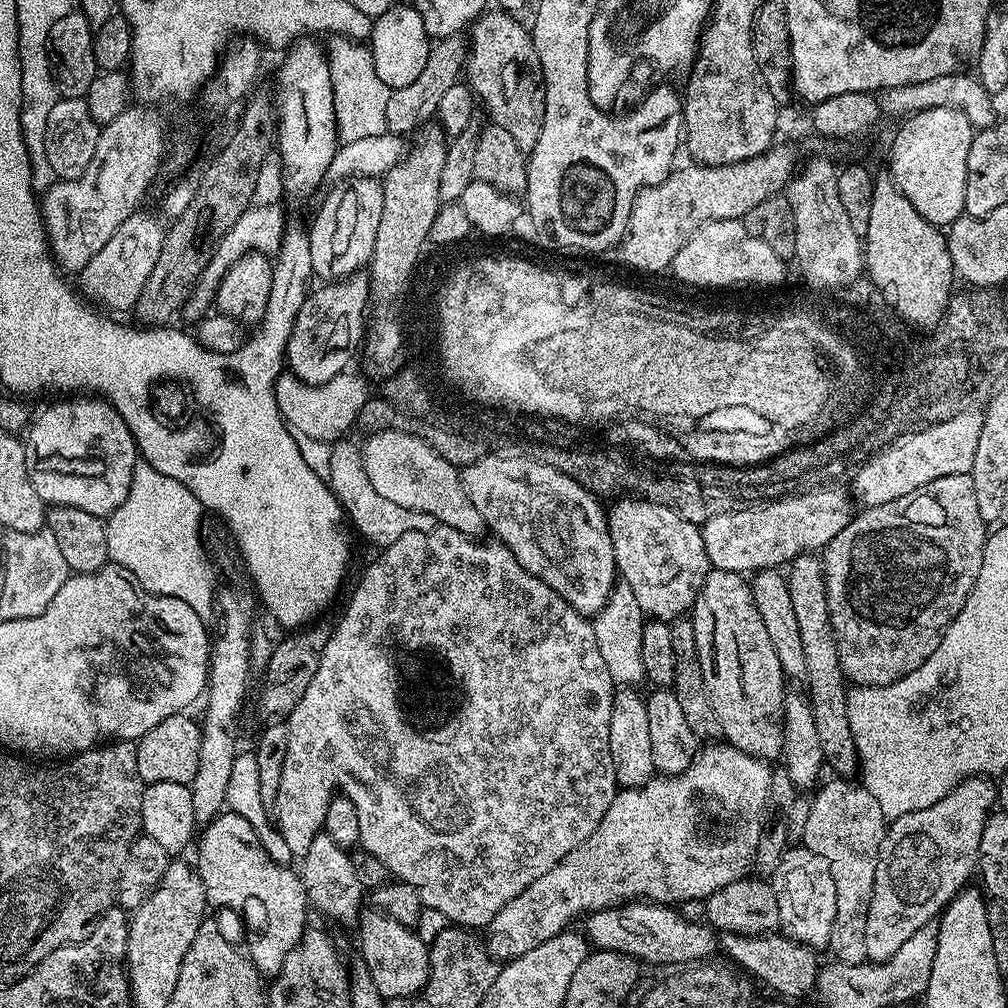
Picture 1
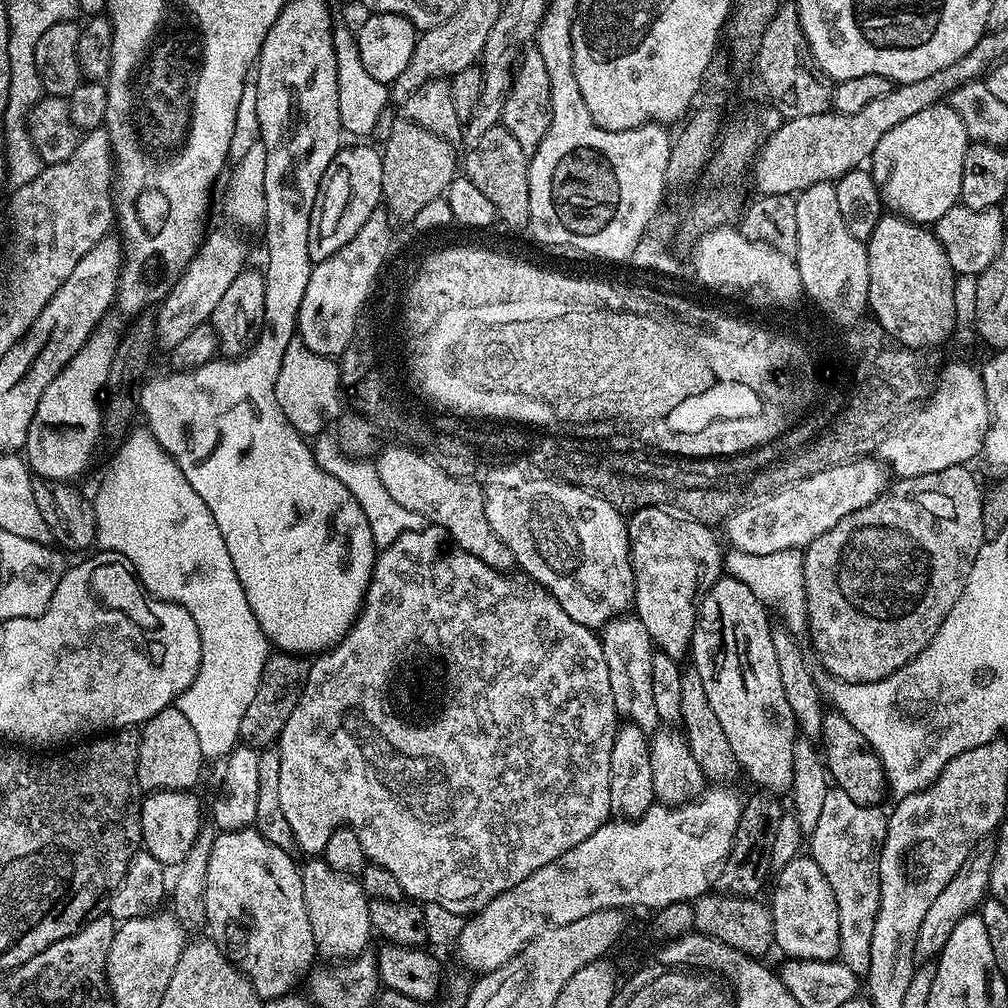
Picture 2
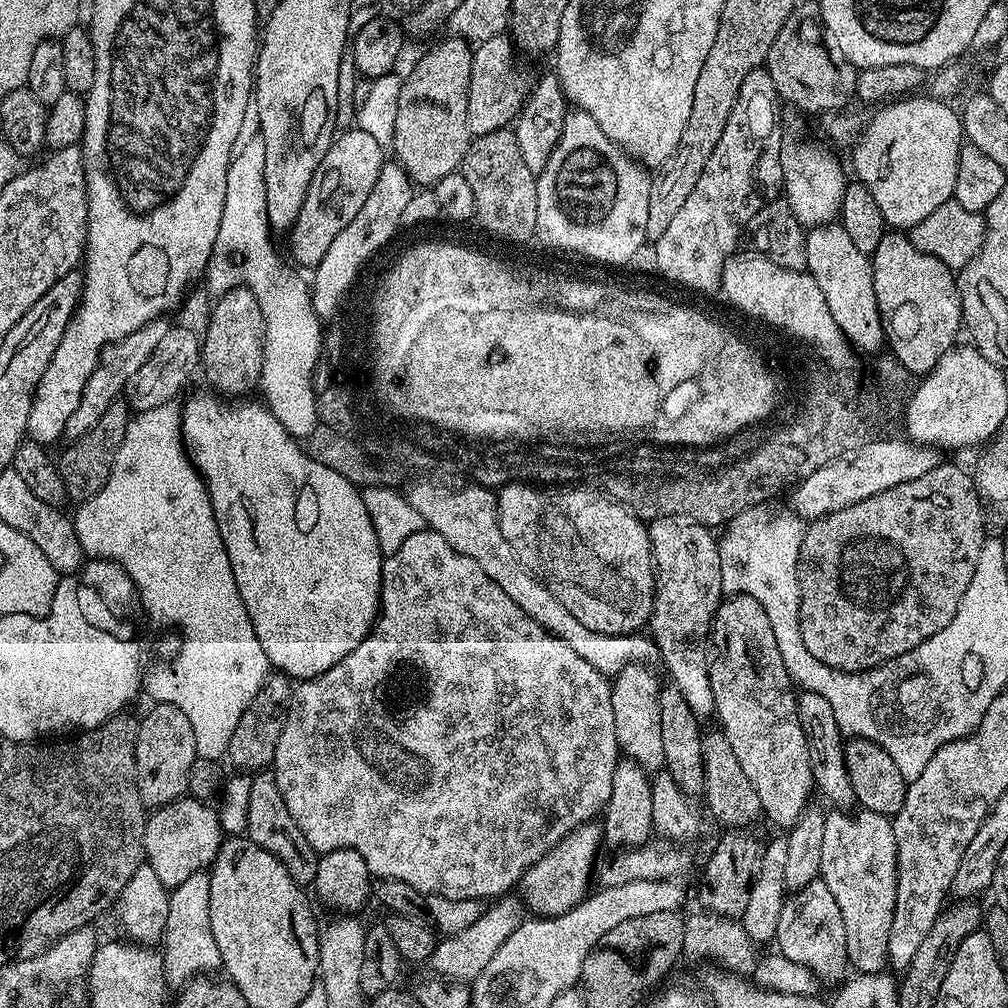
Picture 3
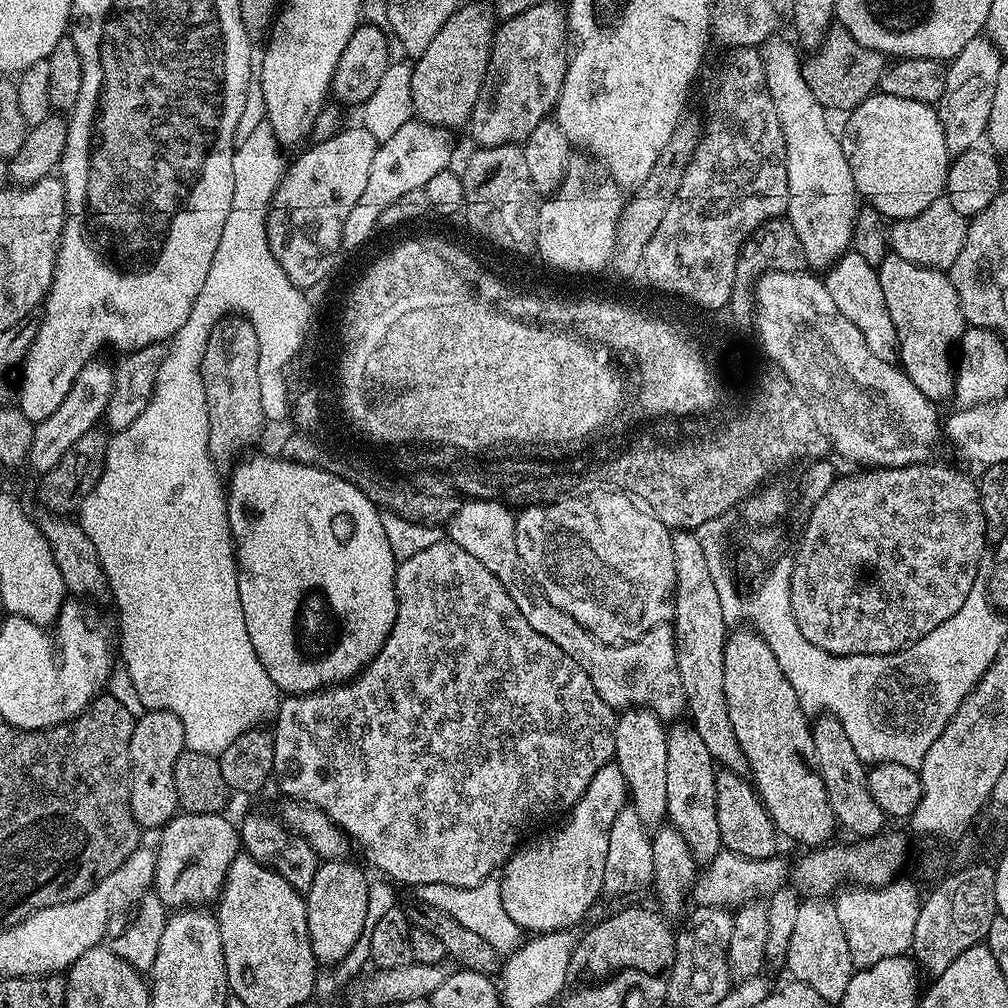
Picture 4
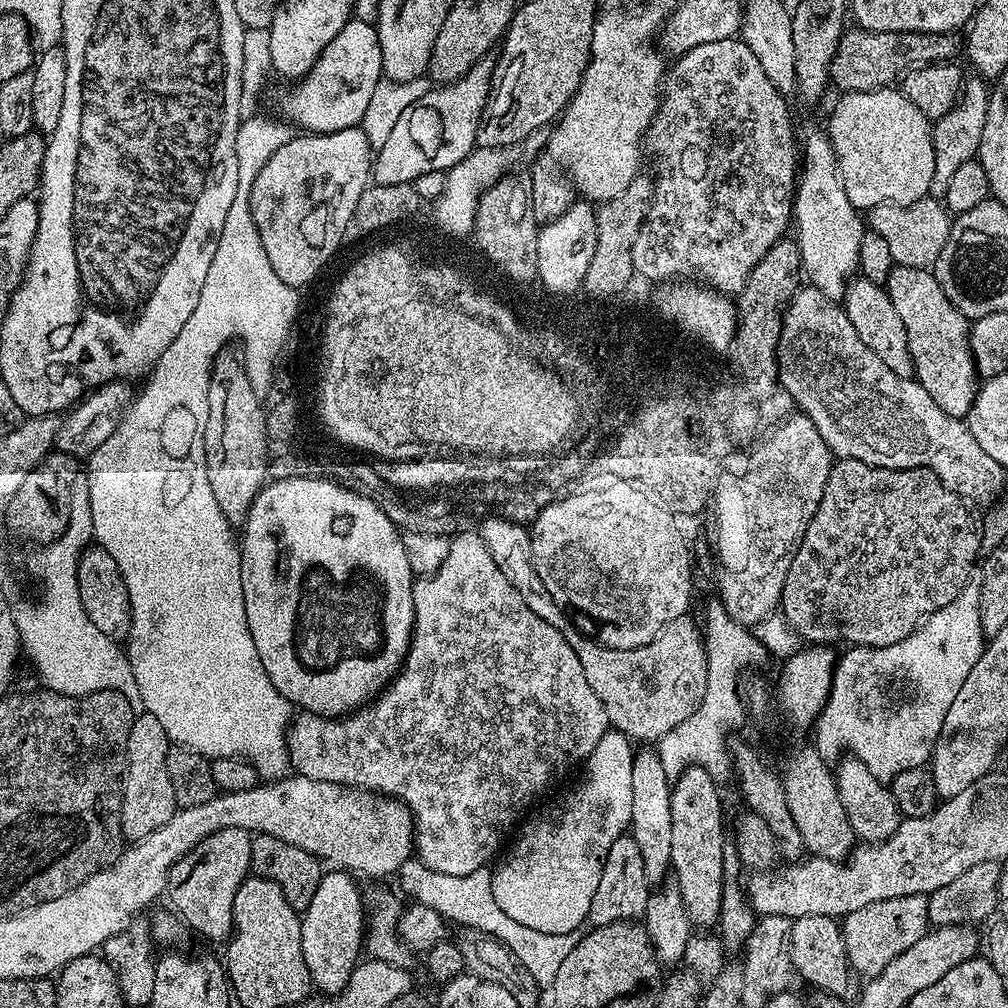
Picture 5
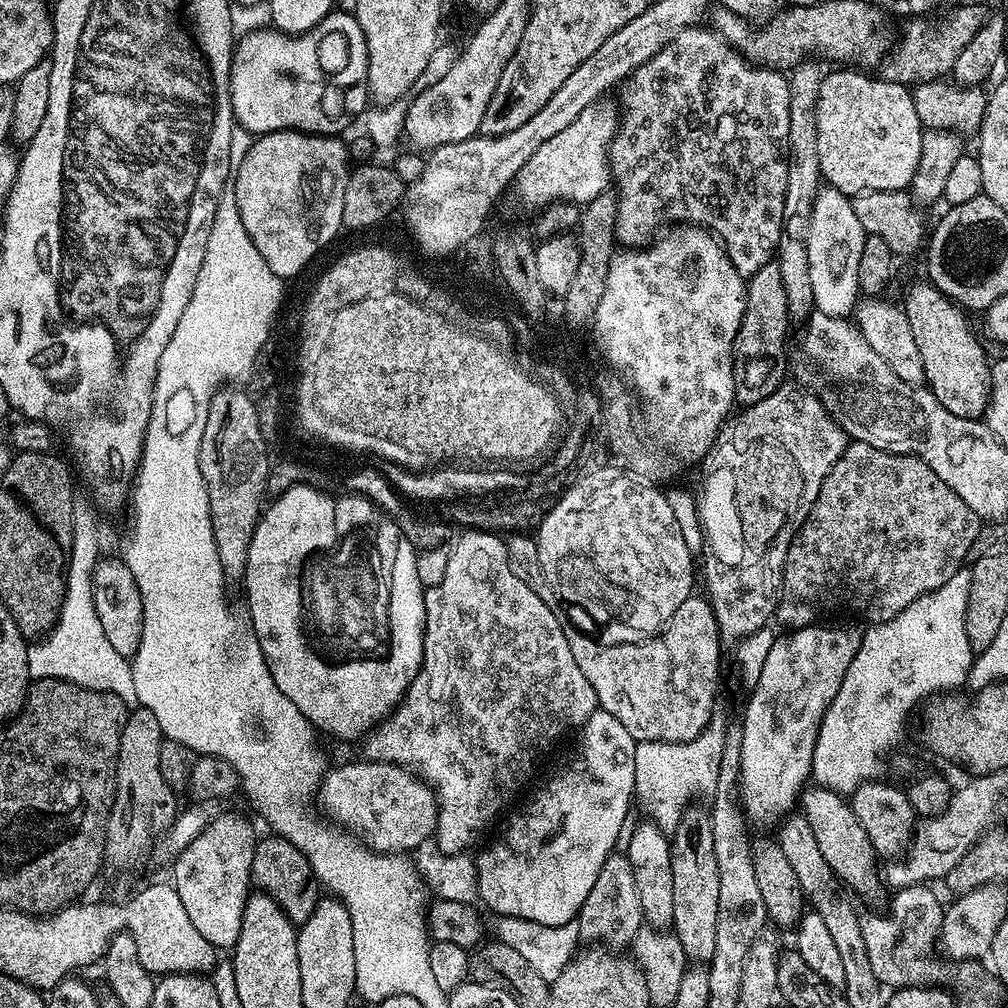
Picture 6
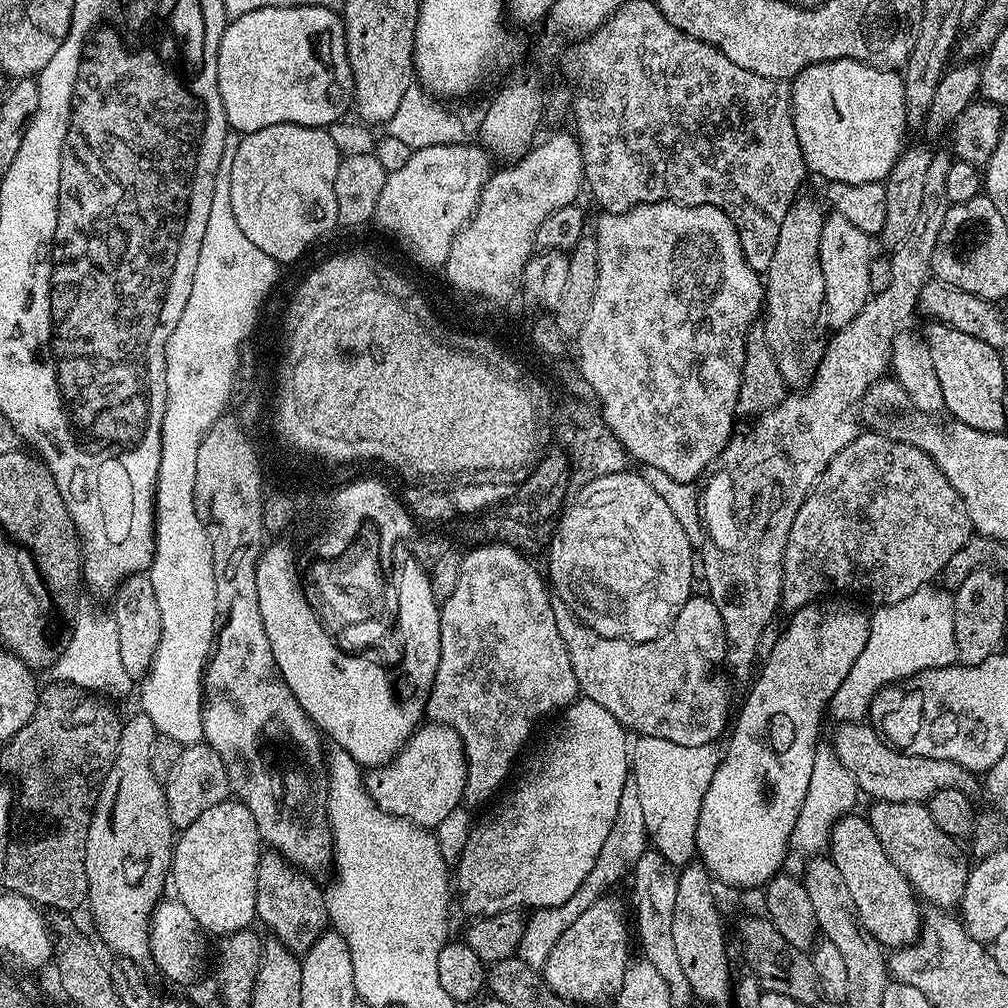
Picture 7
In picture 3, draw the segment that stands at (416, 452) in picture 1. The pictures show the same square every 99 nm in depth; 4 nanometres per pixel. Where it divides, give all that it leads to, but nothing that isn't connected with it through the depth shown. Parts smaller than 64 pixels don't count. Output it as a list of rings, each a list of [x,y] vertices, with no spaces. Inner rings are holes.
[[[412,482],[407,485],[406,492],[410,506],[418,510],[422,518],[428,516],[424,522],[431,531],[442,534],[442,538],[446,538],[446,542],[450,542],[454,550],[474,558],[474,562],[478,562],[478,566],[482,566],[482,570],[486,570],[486,574],[490,574],[490,578],[494,578],[494,582],[498,582],[498,586],[506,590],[507,596],[517,606],[522,606],[522,610],[526,610],[530,618],[534,618],[534,622],[541,624],[551,636],[562,638],[562,642],[566,642],[566,646],[570,646],[574,654],[586,658],[586,662],[590,662],[594,670],[612,678],[627,664],[657,659],[656,643],[647,635],[607,636],[582,626],[582,622],[578,622],[578,618],[574,618],[574,614],[570,614],[570,610],[566,610],[566,606],[562,606],[562,602],[558,602],[554,594],[550,594],[548,587],[528,571],[518,554],[514,554],[510,542],[506,542],[506,537],[502,534],[497,512],[492,511],[491,496],[487,490],[466,489],[460,495],[439,495],[433,493],[433,488],[417,488]]]

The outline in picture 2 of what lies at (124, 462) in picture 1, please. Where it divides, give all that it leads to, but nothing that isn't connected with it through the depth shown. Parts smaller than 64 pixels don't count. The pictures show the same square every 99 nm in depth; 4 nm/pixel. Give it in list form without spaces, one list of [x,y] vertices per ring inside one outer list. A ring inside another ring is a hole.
[[[101,326],[93,332],[92,336],[85,342],[84,348],[78,350],[78,354],[74,354],[74,358],[70,358],[70,362],[64,369],[56,375],[50,382],[50,386],[46,386],[46,390],[42,394],[42,398],[38,402],[38,410],[34,410],[34,418],[30,422],[30,434],[26,438],[23,451],[28,452],[26,455],[26,463],[33,473],[41,480],[51,480],[53,482],[76,482],[76,479],[87,470],[92,464],[92,451],[96,448],[96,443],[100,440],[100,424],[102,428],[102,396],[100,400],[100,391],[104,392],[108,382],[108,371],[111,368],[111,360],[116,356],[116,345],[118,341],[118,332],[107,326]]]

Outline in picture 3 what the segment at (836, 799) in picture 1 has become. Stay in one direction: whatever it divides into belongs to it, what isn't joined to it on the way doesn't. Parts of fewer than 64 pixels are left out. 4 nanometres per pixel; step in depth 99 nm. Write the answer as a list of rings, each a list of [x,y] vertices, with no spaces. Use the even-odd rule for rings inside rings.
[[[863,810],[829,811],[822,826],[819,879],[830,886],[830,894],[834,894],[838,910],[842,910],[849,965],[857,973],[885,971],[896,901],[896,847],[892,820]]]

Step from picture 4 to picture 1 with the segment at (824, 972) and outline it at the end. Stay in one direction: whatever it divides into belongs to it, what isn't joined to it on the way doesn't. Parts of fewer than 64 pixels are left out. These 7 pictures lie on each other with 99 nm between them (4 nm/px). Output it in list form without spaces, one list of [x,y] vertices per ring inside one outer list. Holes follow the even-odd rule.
[[[788,846],[776,864],[776,873],[770,877],[775,889],[779,927],[783,935],[813,950],[828,948],[830,930],[836,917],[838,894],[834,890],[834,874],[826,866],[826,858],[814,854],[814,850],[803,846]]]

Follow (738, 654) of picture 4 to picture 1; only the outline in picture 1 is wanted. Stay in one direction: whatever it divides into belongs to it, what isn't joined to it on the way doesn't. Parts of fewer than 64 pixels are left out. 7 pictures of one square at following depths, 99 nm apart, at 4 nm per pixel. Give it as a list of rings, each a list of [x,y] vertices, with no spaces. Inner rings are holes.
[[[712,568],[696,593],[696,601],[690,609],[690,619],[694,626],[698,658],[702,662],[702,678],[706,678],[706,690],[710,694],[714,714],[718,714],[723,739],[762,761],[779,761],[784,751],[786,677],[778,662],[778,654],[774,654],[770,634],[766,634],[762,614],[758,614],[758,606],[754,606],[751,583],[741,573]]]

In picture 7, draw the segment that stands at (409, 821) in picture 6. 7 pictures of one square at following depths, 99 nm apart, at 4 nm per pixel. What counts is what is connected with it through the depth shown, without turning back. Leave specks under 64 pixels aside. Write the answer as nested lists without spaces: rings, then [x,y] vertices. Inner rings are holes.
[[[428,722],[425,723],[425,725],[425,728],[417,727],[415,731],[413,731],[412,737],[408,739],[408,743],[405,744],[404,748],[396,754],[396,758],[392,763],[382,764],[380,767],[373,768],[367,773],[366,787],[368,793],[372,795],[373,800],[379,805],[380,811],[388,812],[391,816],[401,816],[403,820],[408,820],[411,824],[418,824],[421,828],[435,830],[442,822],[442,818],[446,818],[446,814],[450,814],[454,809],[461,807],[462,801],[465,799],[466,793],[464,787],[468,781],[468,763],[464,757],[464,743],[462,742],[462,738],[456,731],[454,731],[454,729],[445,724],[438,724],[435,722]]]

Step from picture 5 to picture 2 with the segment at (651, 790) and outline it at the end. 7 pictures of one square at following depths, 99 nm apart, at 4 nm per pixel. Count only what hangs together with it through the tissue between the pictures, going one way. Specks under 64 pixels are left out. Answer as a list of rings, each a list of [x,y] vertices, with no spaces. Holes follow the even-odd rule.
[[[634,614],[615,616],[602,629],[606,670],[610,670],[610,690],[614,693],[614,706],[617,713],[627,723],[642,729],[645,734],[657,731],[661,723],[658,706],[654,706],[654,693],[650,682],[650,658],[654,645],[646,626]]]

